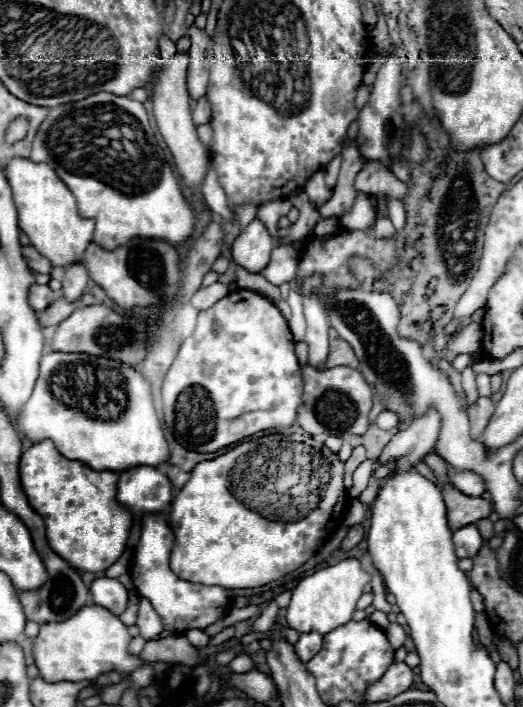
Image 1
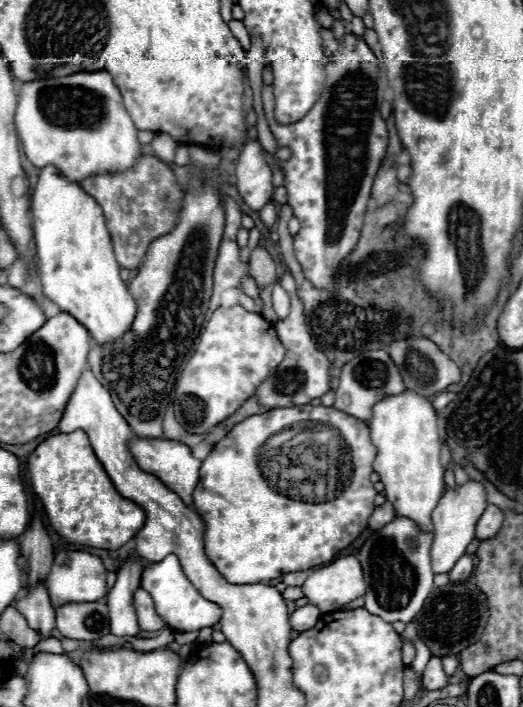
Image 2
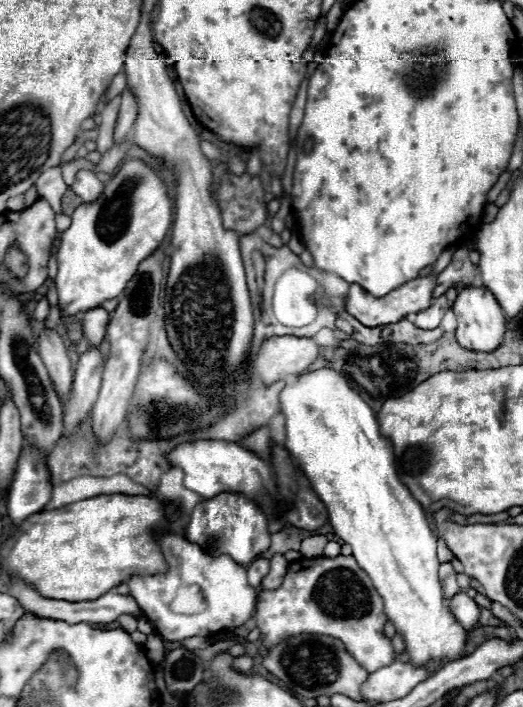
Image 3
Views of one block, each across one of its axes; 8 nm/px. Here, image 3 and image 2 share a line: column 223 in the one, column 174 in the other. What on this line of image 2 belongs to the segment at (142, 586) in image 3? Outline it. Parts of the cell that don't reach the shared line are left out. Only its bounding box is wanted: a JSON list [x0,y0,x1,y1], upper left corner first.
[142,556,222,632]

